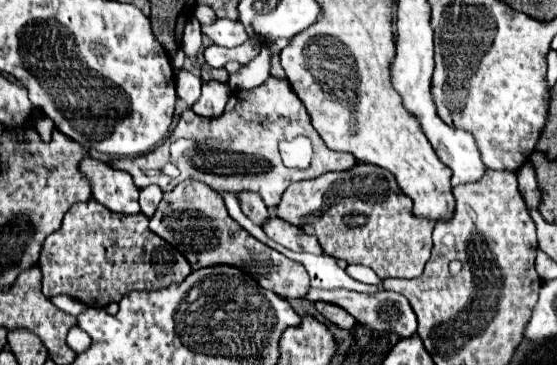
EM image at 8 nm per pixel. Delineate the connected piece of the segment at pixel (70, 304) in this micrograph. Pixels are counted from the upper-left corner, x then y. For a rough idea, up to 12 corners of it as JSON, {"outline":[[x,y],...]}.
{"outline":[[68,295],[51,297],[53,305],[69,315],[79,315],[85,309]]}

